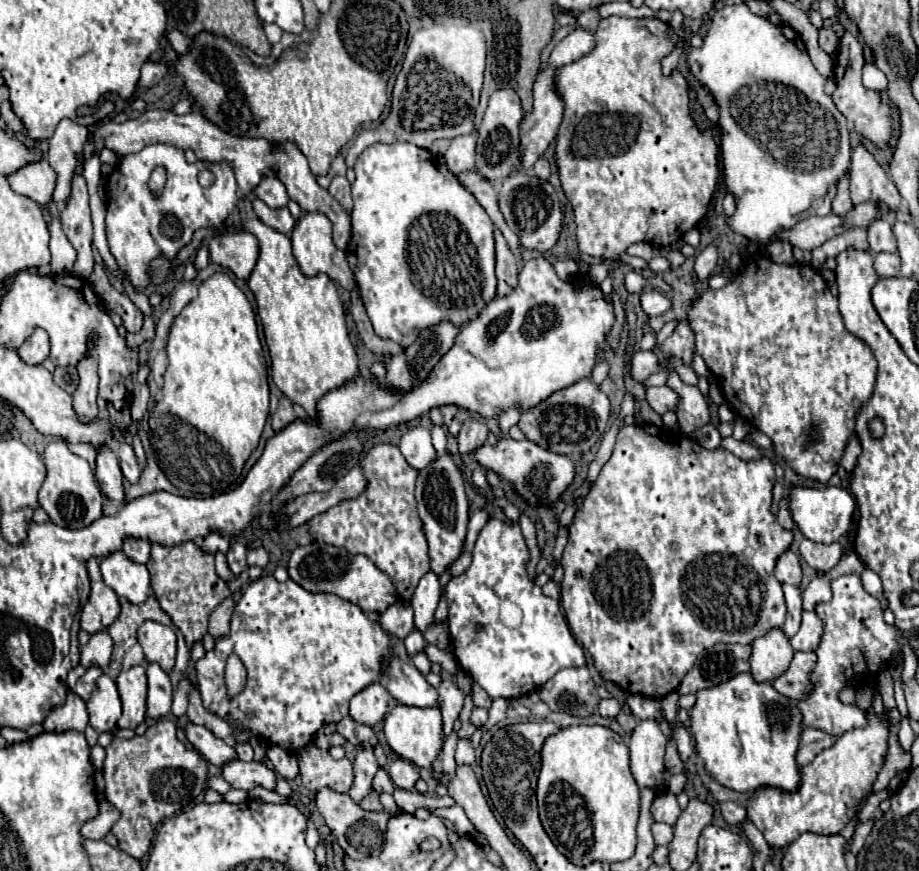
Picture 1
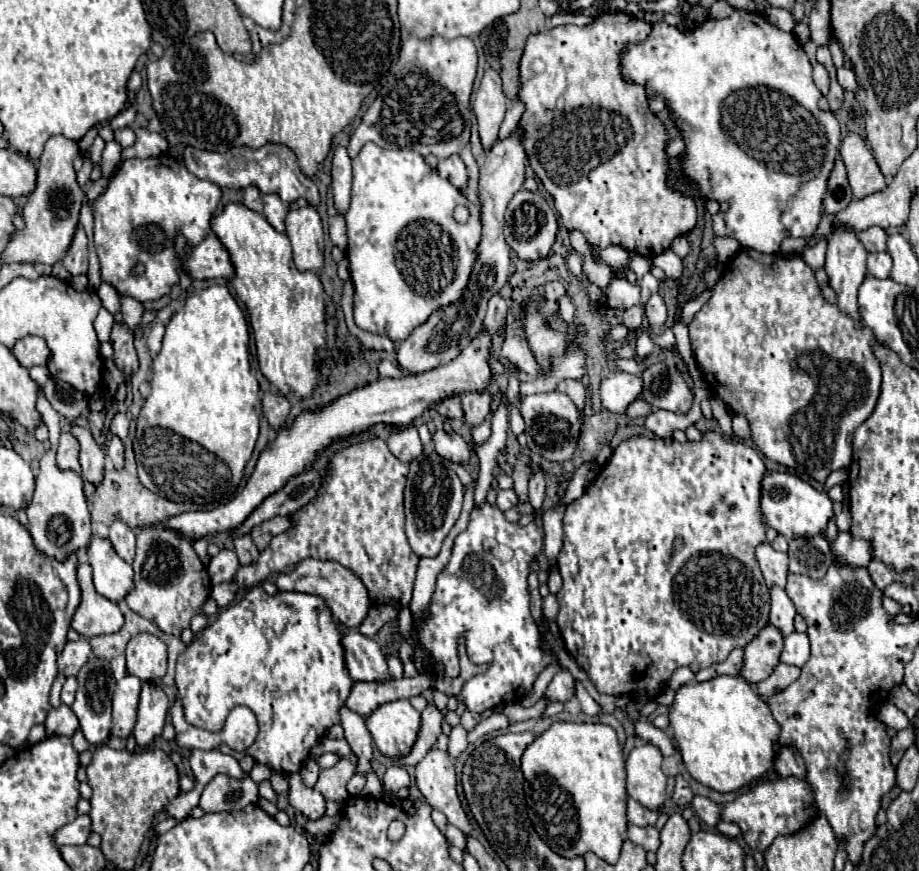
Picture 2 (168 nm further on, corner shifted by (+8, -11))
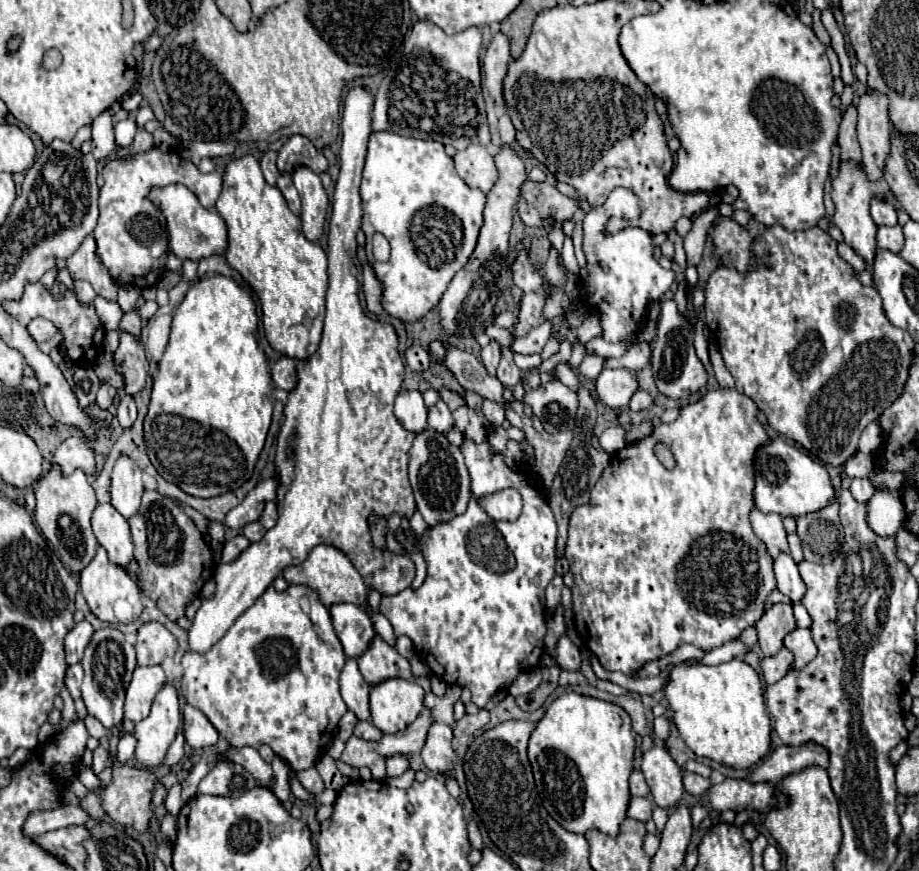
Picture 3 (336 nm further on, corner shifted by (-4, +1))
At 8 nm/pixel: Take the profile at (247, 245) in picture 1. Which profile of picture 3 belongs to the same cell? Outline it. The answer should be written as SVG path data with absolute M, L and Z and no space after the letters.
M168 185L164 189L152 189L150 199L164 211L168 219L170 233L170 251L180 259L200 261L212 255L224 255L228 249L228 231L224 219L216 211L204 209L198 203L198 197L184 185Z

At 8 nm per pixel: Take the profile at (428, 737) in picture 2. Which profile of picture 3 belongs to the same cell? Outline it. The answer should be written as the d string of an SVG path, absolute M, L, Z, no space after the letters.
M424 709L418 719L408 725L404 731L398 731L396 735L384 735L376 749L382 757L392 757L392 755L412 755L412 753L420 753L426 737L428 737L428 729L432 725L434 717L432 717L432 709Z

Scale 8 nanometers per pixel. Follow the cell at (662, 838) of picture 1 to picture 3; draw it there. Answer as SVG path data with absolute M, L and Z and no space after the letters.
M632 797L630 799L630 807L628 807L628 817L638 819L642 823L652 819L652 803L648 799L642 797Z

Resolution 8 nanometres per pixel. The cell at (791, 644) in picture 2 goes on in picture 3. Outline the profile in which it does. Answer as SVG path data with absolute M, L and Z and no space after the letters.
M794 629L792 633L786 635L784 647L790 649L796 659L794 659L794 669L804 667L816 657L816 643L812 643L812 631L810 629Z

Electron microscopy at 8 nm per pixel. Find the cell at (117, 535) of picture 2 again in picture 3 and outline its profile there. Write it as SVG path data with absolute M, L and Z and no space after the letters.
M120 457L112 471L112 507L124 519L130 519L140 509L142 493L144 483L140 467L132 459Z

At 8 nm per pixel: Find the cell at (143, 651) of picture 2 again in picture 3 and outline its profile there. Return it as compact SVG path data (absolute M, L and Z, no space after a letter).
M150 621L138 629L138 641L134 647L138 665L160 665L166 657L174 657L178 641L162 623Z

